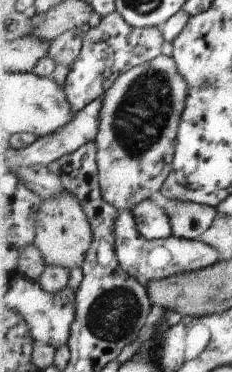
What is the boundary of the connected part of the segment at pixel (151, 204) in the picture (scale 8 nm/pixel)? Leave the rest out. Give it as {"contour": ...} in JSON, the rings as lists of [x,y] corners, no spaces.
{"contour":[[[145,199],[135,208],[131,208],[131,214],[135,216],[135,222],[139,232],[149,240],[159,240],[173,236],[171,220],[166,210],[162,210],[153,200]]]}

